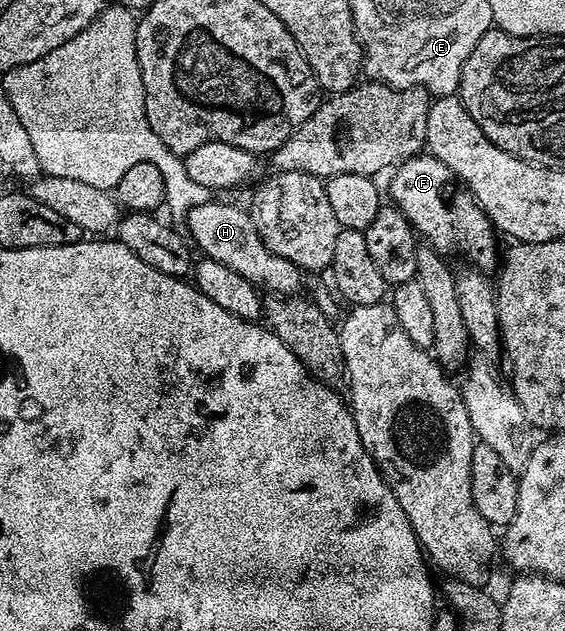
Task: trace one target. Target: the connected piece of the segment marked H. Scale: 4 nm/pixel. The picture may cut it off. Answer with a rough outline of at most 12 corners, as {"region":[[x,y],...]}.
{"region":[[232,203],[188,211],[201,256],[276,297],[299,292],[300,268],[266,249]]}

